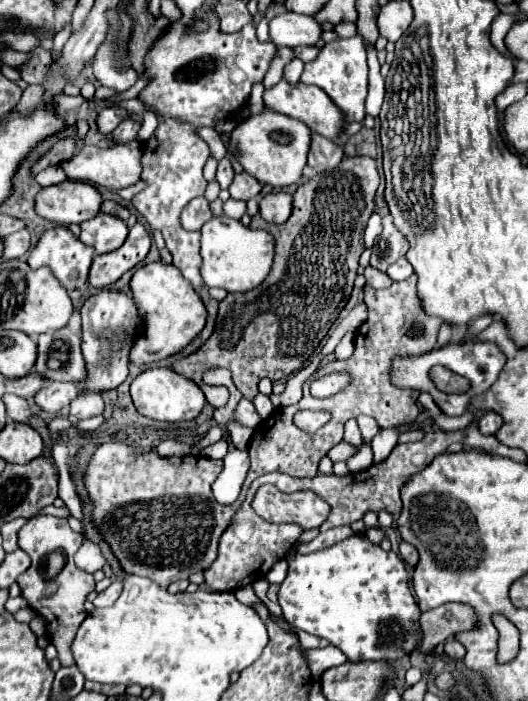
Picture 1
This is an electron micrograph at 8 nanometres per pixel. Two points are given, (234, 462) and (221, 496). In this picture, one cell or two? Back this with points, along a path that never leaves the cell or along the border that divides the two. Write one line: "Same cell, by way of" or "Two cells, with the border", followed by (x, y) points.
Same cell, by way of (230, 479)

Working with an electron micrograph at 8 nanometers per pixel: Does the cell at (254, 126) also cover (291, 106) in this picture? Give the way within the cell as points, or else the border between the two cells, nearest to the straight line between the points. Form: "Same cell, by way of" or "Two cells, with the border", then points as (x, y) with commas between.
Two cells, with the border (266, 109), (302, 121), (309, 127), (312, 133)

